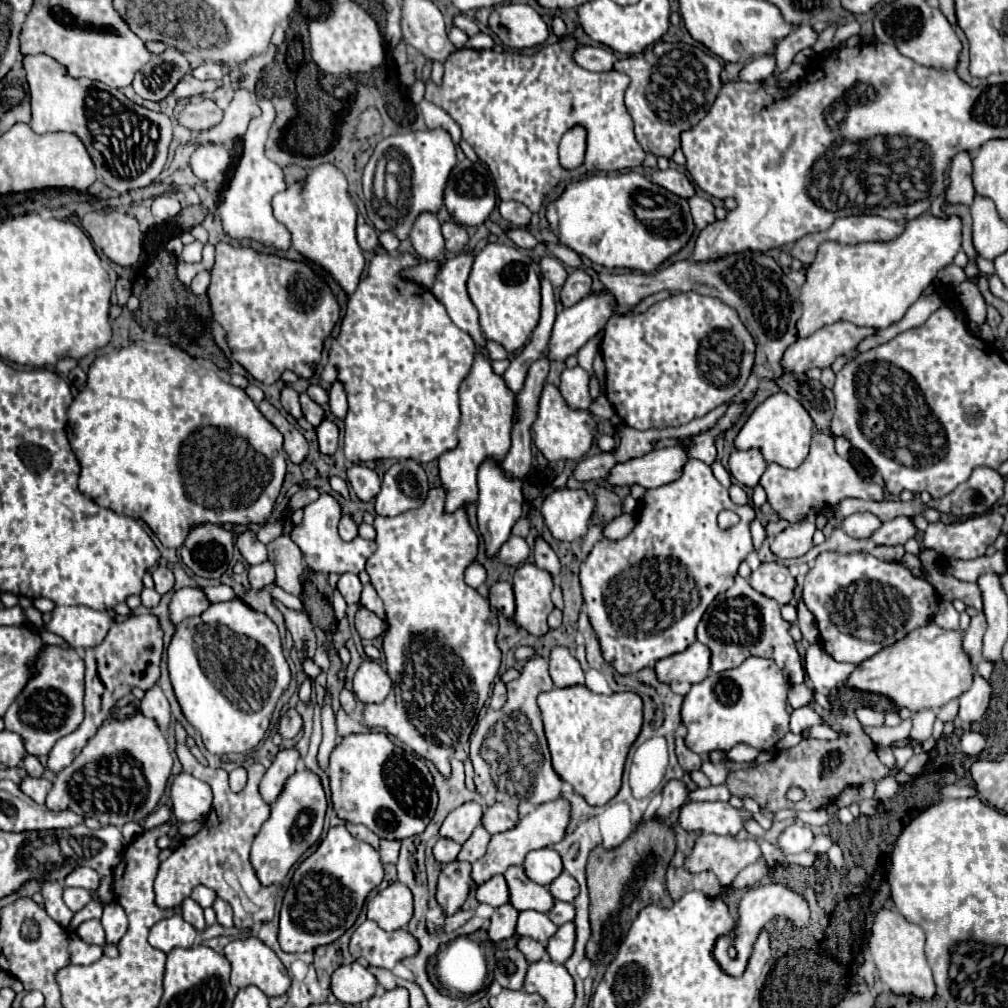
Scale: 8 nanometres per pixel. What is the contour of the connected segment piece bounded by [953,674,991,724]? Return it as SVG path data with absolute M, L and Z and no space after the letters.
M975 674L973 686L959 696L959 712L953 720L955 724L973 724L979 722L987 710L991 698L991 686L987 680L983 680L979 674Z

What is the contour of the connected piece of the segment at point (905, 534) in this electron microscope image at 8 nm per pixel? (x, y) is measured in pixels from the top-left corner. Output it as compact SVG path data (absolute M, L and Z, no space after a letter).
M899 516L895 520L883 522L879 530L871 534L871 540L875 544L885 544L885 546L895 546L895 544L905 544L909 538L913 538L917 528L907 516Z

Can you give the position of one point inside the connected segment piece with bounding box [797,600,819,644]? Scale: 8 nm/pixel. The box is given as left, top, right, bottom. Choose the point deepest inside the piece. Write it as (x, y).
(810, 633)

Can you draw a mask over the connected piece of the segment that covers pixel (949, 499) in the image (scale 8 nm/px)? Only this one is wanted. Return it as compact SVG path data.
M975 468L971 478L959 484L955 492L931 500L931 508L953 516L981 516L987 514L1003 496L1003 478L997 470Z

